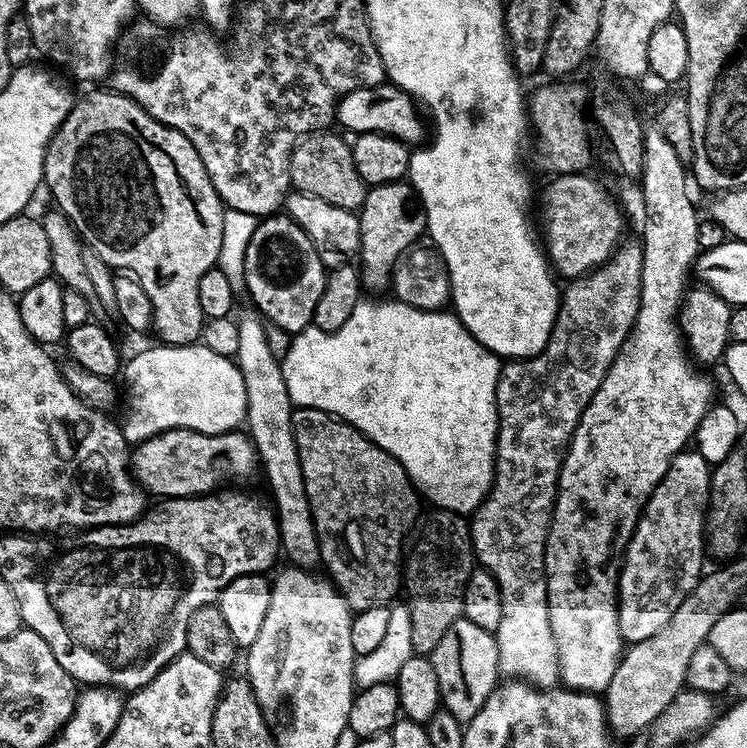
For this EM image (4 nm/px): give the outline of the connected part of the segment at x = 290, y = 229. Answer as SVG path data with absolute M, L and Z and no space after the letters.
M273 214L257 223L246 246L244 288L256 303L255 311L273 329L295 334L312 324L314 306L322 298L325 275L326 269L322 258L318 258L318 250L314 250L314 242L296 219L287 214Z

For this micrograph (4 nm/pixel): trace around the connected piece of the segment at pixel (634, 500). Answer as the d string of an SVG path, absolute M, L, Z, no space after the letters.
M649 127L644 134L642 174L638 179L638 185L644 191L644 257L638 318L606 378L598 386L594 398L590 398L568 443L556 483L556 505L552 508L548 541L544 543L550 628L558 649L560 681L576 691L605 693L616 672L624 653L617 616L624 552L650 494L654 494L662 482L672 459L689 447L702 418L714 406L712 399L716 396L716 388L711 378L703 376L690 359L678 323L680 305L690 288L688 276L690 280L696 258L702 251L698 246L701 217L696 216L696 208L692 205L688 180L690 184L685 161L674 154L674 146L662 138L659 128Z

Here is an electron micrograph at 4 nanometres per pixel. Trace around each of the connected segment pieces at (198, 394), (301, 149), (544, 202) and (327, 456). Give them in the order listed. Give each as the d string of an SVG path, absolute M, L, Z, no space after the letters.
M202 342L157 345L134 353L122 364L122 431L129 445L141 444L171 428L189 428L213 436L245 423L246 386L233 357L214 354Z
M332 130L309 132L297 140L292 155L288 157L288 173L292 179L291 187L295 191L314 194L314 198L323 198L330 202L330 206L342 206L356 212L368 197L369 185L358 174L358 166L354 166L351 143L335 136Z
M565 172L557 175L538 196L538 216L544 219L542 240L546 245L548 263L555 275L563 278L585 276L611 260L622 243L624 216L608 197L608 192L584 172Z
M296 408L292 413L292 429L298 458L302 462L302 482L306 482L306 498L310 502L310 514L320 543L320 559L323 567L328 567L327 575L353 613L370 610L370 606L391 605L397 599L396 591L399 593L402 588L402 557L406 552L404 535L413 531L417 523L416 511L422 505L416 485L389 452L363 436L354 425L337 420L330 412Z

